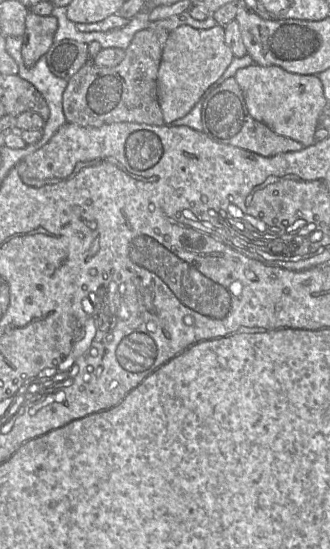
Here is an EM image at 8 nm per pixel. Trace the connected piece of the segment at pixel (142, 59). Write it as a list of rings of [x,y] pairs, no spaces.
[[[142,29],[125,49],[123,60],[116,66],[94,65],[91,61],[68,79],[62,97],[66,121],[85,127],[98,127],[117,122],[134,122],[161,126],[163,114],[158,100],[158,70],[163,48],[170,32]]]

